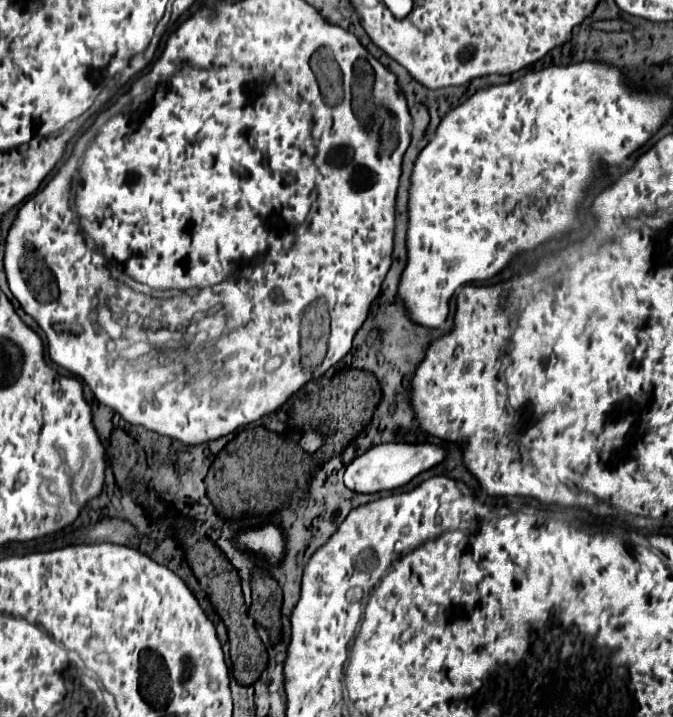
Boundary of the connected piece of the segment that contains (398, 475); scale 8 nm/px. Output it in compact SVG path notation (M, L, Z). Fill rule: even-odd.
M384 443L368 449L364 455L358 455L344 473L344 483L350 491L356 493L378 493L378 491L392 491L406 485L418 473L438 465L444 459L444 451L436 445L408 445L408 443Z

